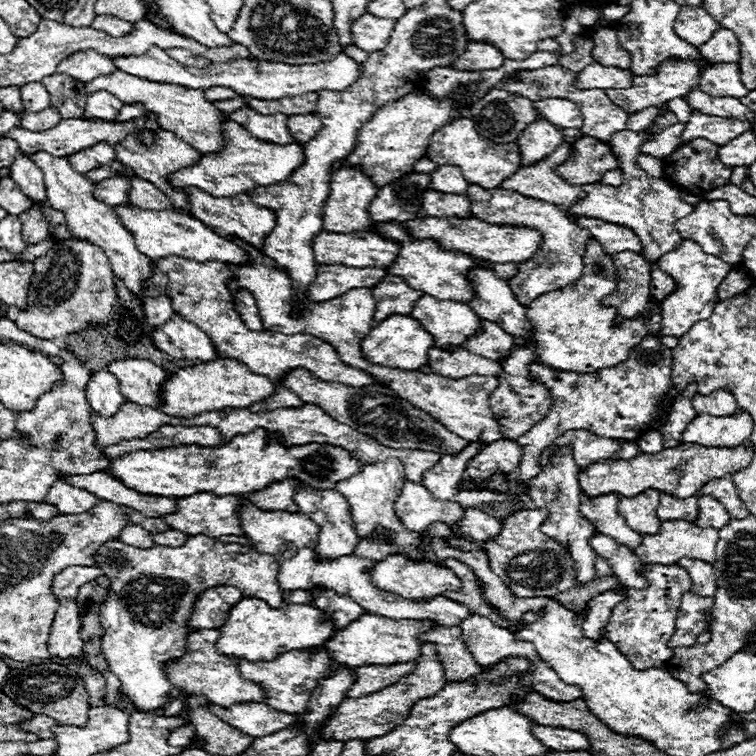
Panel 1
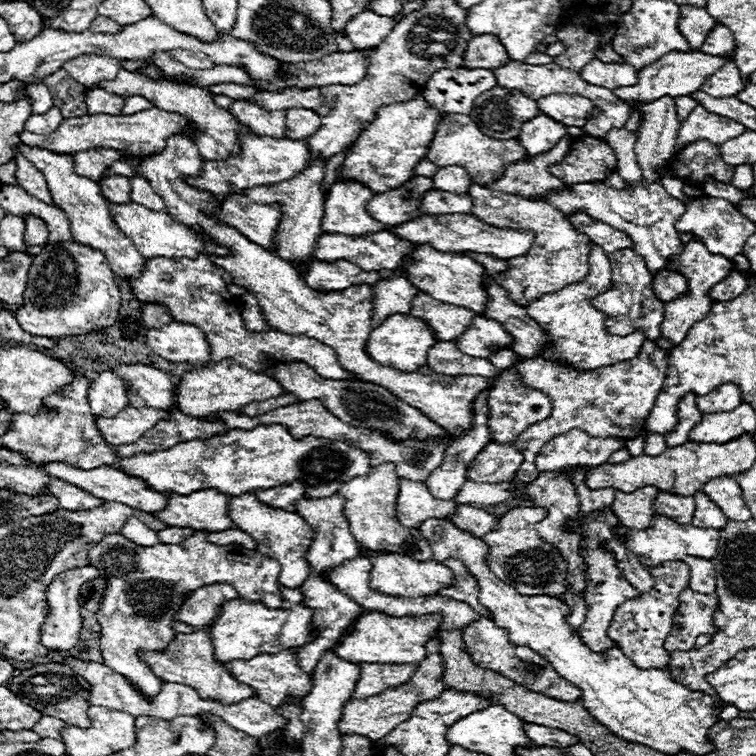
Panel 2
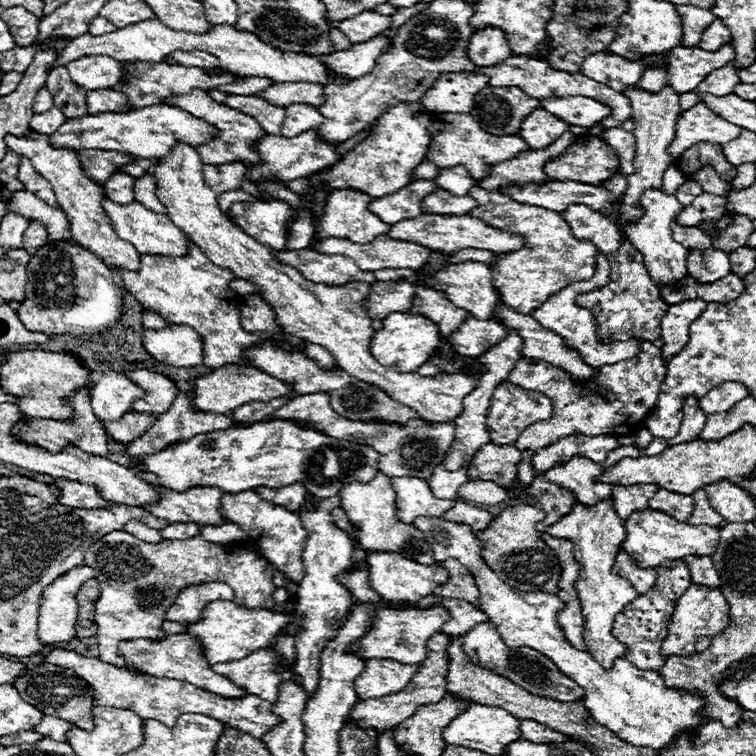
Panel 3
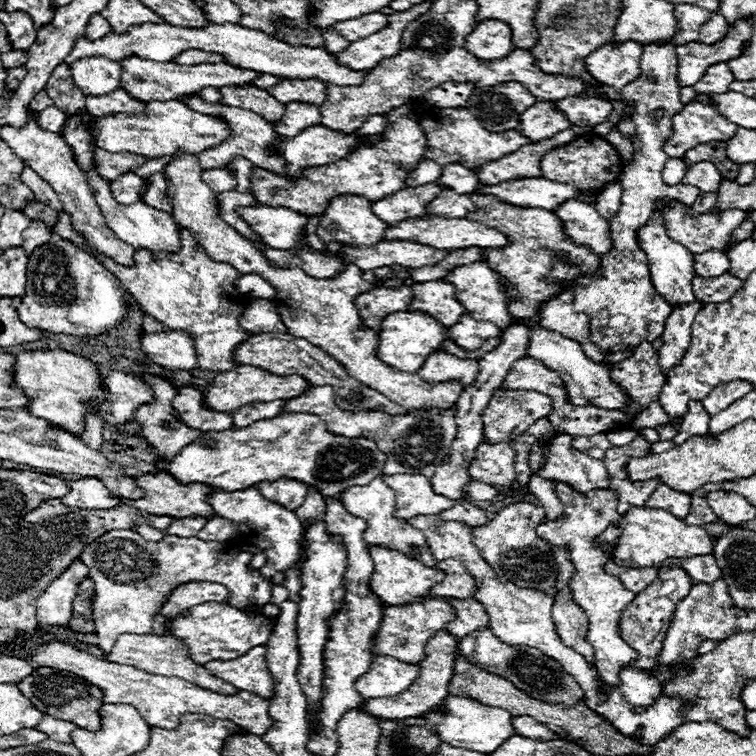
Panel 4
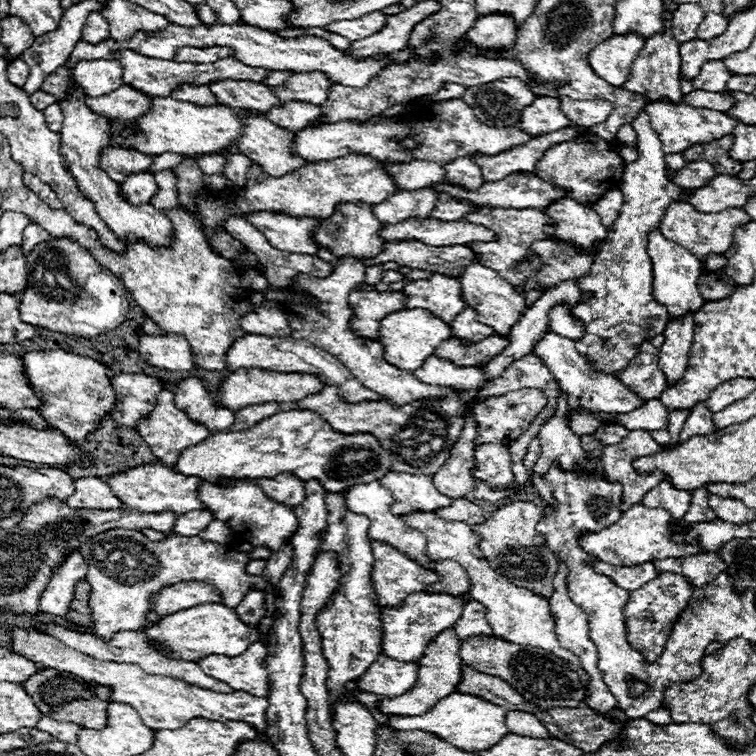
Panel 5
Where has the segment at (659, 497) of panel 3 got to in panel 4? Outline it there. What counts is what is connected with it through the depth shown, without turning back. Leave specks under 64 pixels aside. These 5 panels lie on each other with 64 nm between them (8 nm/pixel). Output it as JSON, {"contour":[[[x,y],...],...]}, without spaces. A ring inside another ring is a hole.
{"contour":[[[658,486],[646,502],[648,508],[662,508],[676,516],[678,520],[684,520],[690,514],[690,494],[678,494],[676,490],[670,490],[668,486]]]}

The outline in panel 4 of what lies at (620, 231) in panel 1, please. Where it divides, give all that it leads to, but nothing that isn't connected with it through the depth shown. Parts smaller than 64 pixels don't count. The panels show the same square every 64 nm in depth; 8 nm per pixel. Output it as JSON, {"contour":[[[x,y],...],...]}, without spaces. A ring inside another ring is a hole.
{"contour":[[[570,200],[554,212],[558,212],[558,218],[566,224],[566,236],[572,242],[588,244],[596,254],[606,254],[612,250],[614,244],[610,238],[610,222],[602,218],[592,204]]]}

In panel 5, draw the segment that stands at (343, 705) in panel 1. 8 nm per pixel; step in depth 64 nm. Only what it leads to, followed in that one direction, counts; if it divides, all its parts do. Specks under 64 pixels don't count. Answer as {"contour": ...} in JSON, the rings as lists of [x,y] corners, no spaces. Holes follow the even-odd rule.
{"contour":[[[444,630],[442,634],[438,634],[438,638],[434,638],[434,642],[426,646],[426,654],[422,656],[422,662],[418,662],[418,670],[420,670],[418,682],[398,698],[382,698],[378,702],[378,710],[388,716],[418,716],[432,710],[438,700],[454,692],[456,684],[462,678],[460,674],[462,660],[458,656],[458,650],[460,650],[460,638],[452,630]]]}

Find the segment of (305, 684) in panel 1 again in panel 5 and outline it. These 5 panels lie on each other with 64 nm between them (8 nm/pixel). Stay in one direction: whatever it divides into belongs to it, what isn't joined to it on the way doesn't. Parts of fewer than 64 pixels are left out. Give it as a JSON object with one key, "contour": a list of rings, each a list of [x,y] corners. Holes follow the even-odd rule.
{"contour":[[[256,642],[240,656],[210,656],[202,658],[198,666],[208,676],[226,682],[234,690],[244,690],[254,696],[266,696],[270,690],[270,680],[264,668],[264,658],[266,646],[262,642]]]}

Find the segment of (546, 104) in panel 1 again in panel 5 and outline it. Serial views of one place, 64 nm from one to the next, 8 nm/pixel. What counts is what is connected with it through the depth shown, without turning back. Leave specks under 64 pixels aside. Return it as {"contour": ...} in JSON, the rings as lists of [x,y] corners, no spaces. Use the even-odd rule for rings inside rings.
{"contour":[[[568,96],[560,98],[560,108],[568,120],[576,126],[594,126],[604,122],[612,112],[612,102],[606,100],[572,100]]]}

